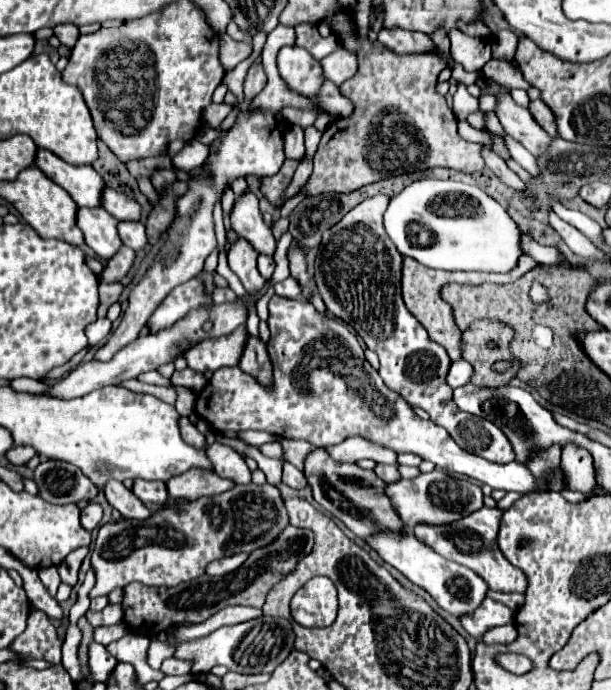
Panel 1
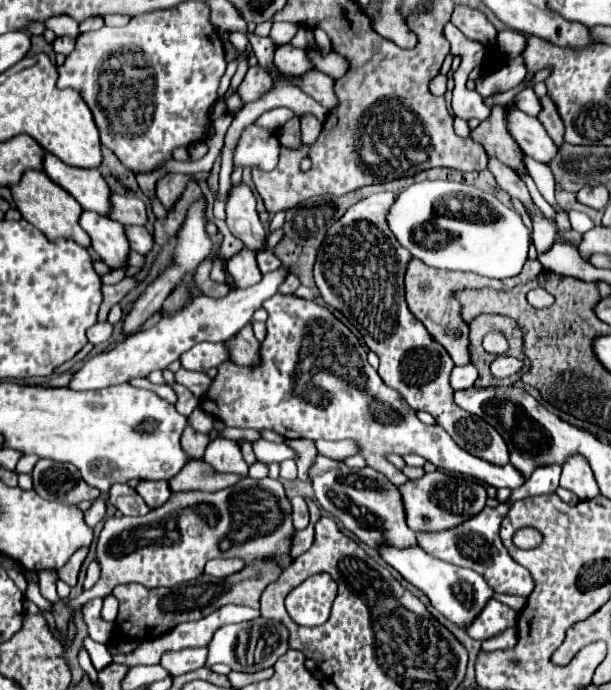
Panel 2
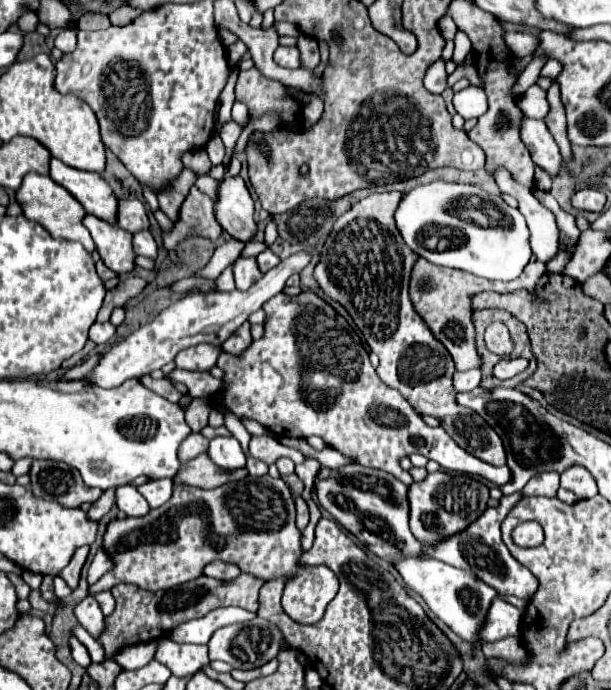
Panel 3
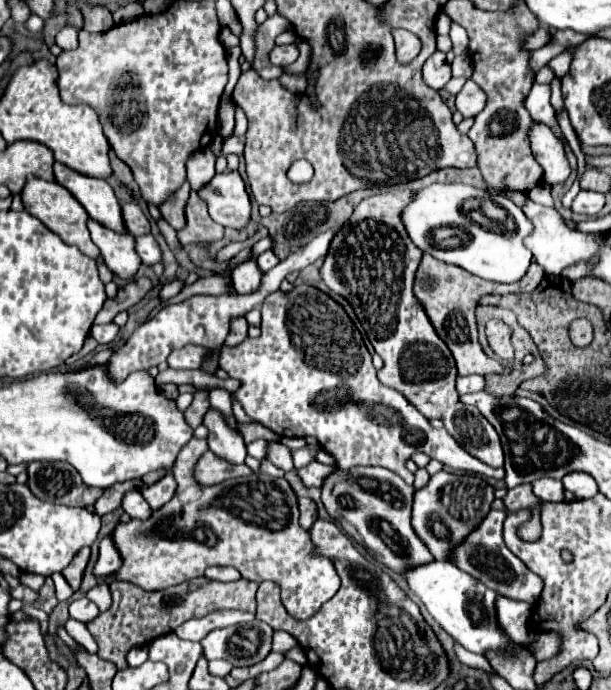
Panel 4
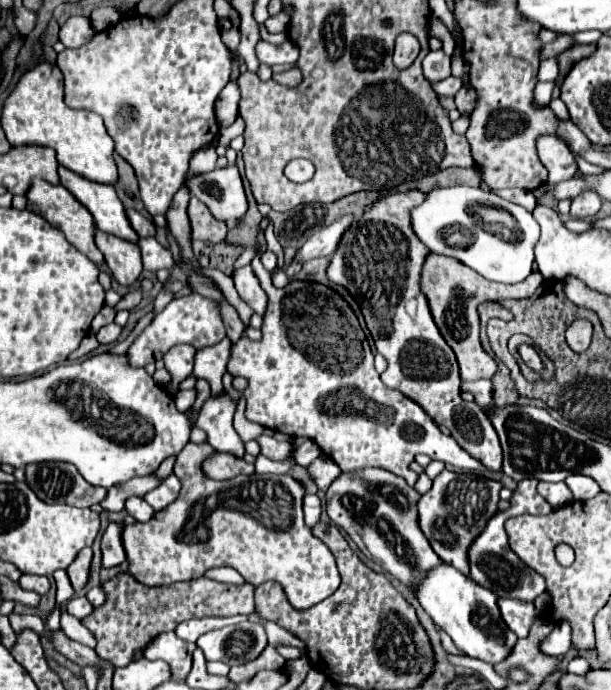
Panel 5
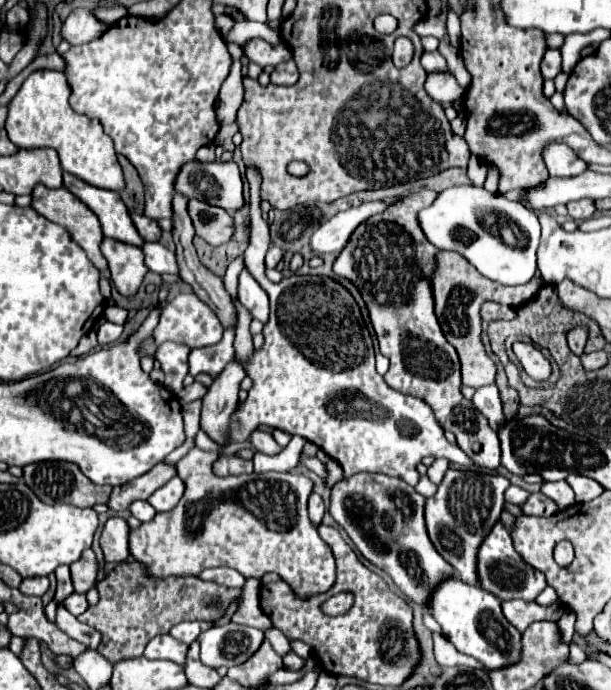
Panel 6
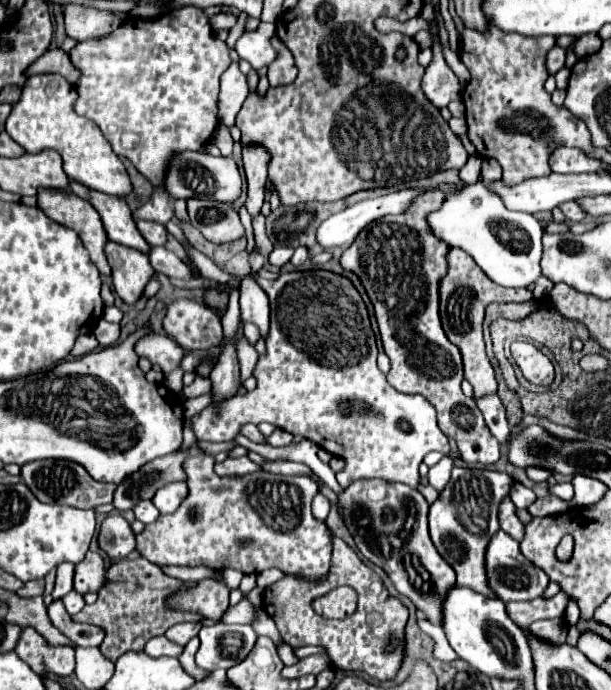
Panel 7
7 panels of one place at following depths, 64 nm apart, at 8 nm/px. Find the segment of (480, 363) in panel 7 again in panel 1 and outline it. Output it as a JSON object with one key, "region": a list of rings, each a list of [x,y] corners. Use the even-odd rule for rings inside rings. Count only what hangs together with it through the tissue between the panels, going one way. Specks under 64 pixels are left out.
{"region":[[[522,254],[520,258],[520,264],[516,266],[514,272],[508,272],[508,274],[482,274],[482,272],[448,272],[448,270],[432,270],[432,268],[426,268],[422,266],[420,262],[414,262],[414,258],[404,258],[404,266],[402,266],[402,296],[404,296],[404,302],[406,302],[406,308],[416,316],[416,320],[428,330],[430,338],[438,344],[442,344],[448,352],[448,356],[452,360],[462,360],[462,330],[458,330],[456,322],[454,322],[454,312],[450,312],[450,304],[448,302],[442,302],[442,286],[450,284],[450,282],[458,282],[458,284],[472,284],[472,286],[478,286],[478,284],[486,284],[486,282],[492,282],[492,284],[510,284],[510,282],[516,282],[518,278],[522,278],[522,274],[534,270],[538,266],[538,262],[528,256],[528,254]]]}

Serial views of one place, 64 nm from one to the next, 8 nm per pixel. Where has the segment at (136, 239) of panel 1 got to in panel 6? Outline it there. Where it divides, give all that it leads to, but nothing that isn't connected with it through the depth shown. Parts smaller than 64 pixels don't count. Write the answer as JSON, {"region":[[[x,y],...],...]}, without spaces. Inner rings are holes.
{"region":[[[146,242],[142,246],[144,256],[146,256],[146,266],[148,270],[156,274],[174,274],[178,276],[178,262],[176,254],[164,248],[160,242]]]}

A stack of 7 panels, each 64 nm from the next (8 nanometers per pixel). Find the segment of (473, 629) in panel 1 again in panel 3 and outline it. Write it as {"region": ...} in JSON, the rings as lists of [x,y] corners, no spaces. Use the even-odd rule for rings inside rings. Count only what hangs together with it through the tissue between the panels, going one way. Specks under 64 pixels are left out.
{"region":[[[496,596],[490,612],[488,612],[488,622],[482,630],[482,640],[484,642],[496,642],[508,636],[520,638],[522,636],[522,618],[524,618],[524,610],[512,606],[510,602],[506,602],[504,598]]]}

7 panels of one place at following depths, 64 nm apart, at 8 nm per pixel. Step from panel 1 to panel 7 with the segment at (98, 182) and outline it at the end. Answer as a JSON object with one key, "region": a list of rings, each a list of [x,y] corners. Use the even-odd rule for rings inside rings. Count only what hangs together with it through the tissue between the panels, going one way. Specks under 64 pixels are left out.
{"region":[[[70,182],[70,190],[76,196],[88,200],[98,210],[98,214],[104,222],[106,234],[112,242],[130,246],[134,250],[140,250],[142,254],[150,254],[150,246],[146,244],[146,240],[138,232],[136,222],[132,220],[132,212],[130,212],[124,198],[114,198],[110,194],[90,190],[78,182]]]}

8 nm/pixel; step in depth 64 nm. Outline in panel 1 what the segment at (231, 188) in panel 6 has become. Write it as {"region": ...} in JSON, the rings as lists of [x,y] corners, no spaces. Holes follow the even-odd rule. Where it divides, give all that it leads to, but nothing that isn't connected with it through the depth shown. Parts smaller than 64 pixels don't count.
{"region":[[[250,190],[240,194],[230,212],[230,226],[240,236],[246,238],[260,254],[274,254],[276,240],[272,230],[264,224],[258,210],[258,198]]]}

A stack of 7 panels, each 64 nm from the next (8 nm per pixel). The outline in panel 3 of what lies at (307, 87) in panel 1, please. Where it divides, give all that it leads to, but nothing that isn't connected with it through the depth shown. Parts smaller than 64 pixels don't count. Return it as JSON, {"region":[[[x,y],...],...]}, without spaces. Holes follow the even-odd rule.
{"region":[[[278,46],[274,52],[274,62],[284,68],[298,68],[298,48],[296,46]]]}

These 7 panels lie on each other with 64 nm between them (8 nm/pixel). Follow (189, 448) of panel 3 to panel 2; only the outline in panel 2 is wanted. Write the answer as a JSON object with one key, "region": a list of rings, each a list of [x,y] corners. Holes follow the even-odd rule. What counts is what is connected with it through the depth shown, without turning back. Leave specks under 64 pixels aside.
{"region":[[[186,426],[182,434],[182,450],[186,450],[186,454],[202,456],[202,446],[208,446],[208,442],[210,438],[206,434],[198,434],[190,426]]]}

